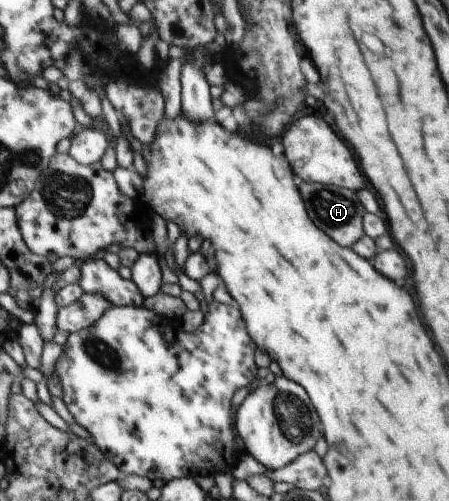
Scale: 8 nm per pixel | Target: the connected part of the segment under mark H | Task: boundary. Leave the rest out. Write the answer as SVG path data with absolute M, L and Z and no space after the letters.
M294 176L294 184L300 190L302 202L306 206L306 214L314 224L320 224L320 228L324 228L324 232L328 232L328 236L332 236L332 240L336 240L336 244L350 248L360 236L362 236L362 214L364 214L363 206L358 202L354 192L348 192L344 188L336 188L336 186L324 186L324 184L316 183L306 184L302 180L298 180Z

